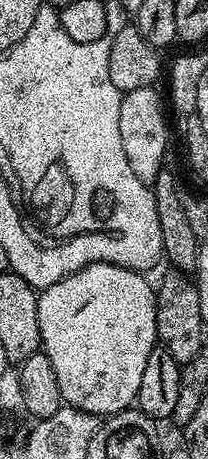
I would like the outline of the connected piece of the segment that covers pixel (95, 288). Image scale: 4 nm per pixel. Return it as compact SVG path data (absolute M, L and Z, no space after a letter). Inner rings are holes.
M96 262L40 291L37 307L41 350L49 357L47 366L55 374L64 405L98 416L112 416L120 410L130 409L136 403L147 356L151 356L158 345L155 324L157 296L154 287L149 287L145 278L148 277L136 270Z

